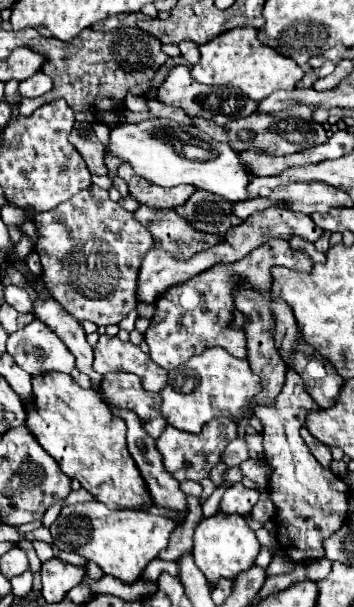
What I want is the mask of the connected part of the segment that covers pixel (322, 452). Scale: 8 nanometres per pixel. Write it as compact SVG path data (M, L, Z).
M302 428L300 430L300 434L302 434L302 438L304 438L304 442L306 442L306 446L312 450L312 454L316 456L316 460L324 466L324 468L328 468L330 466L330 462L332 462L332 454L330 454L330 448L326 446L326 444L322 444L322 442L318 442L316 438L312 438L312 434L308 432L308 428Z

